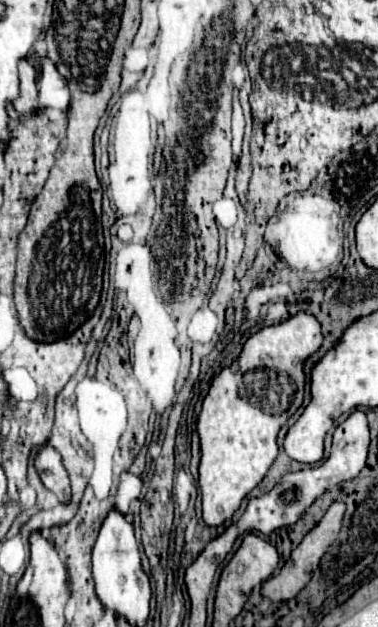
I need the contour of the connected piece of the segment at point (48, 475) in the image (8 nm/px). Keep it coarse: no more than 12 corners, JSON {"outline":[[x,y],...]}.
{"outline":[[52,446],[34,458],[44,486],[70,504],[70,480]]}

